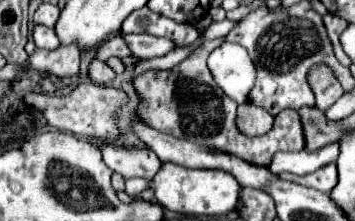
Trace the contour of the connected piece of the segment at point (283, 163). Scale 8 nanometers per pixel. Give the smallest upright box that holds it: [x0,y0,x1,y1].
[268,143,338,175]

